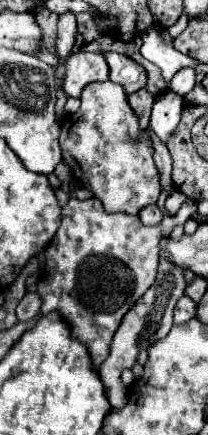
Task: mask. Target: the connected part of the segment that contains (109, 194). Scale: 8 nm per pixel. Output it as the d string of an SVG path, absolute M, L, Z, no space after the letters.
M111 80L87 84L81 94L81 108L61 120L59 144L63 162L71 168L75 180L91 190L105 210L139 214L145 206L157 202L161 186L153 160L153 144L149 134L139 126L139 116L129 106L123 86Z

